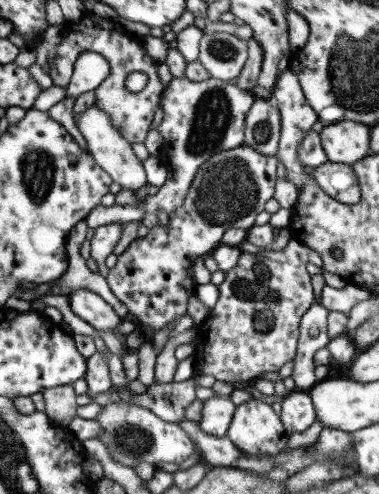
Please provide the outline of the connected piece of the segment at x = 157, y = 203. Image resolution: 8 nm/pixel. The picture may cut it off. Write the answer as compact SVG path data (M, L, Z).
M172 77L162 90L160 105L163 116L159 125L155 127L162 139L157 159L165 167L166 181L155 195L146 196L141 206L113 204L110 207L101 205L93 207L83 220L87 228L95 230L103 225L140 221L145 209L154 214L157 209L165 211L167 215L175 214L177 208L182 205L197 169L209 157L243 144L243 120L254 100L255 97L250 91L237 88L235 84L229 84L221 79L209 77L200 82L194 82L184 77Z

